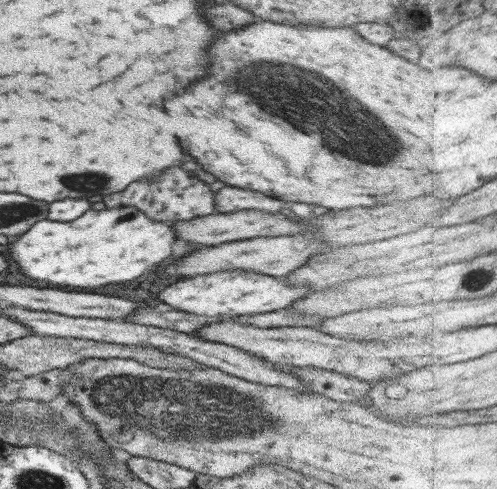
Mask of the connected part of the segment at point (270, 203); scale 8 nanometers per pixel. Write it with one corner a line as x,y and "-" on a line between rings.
223,186
213,194
213,208
215,212
237,212
237,210
265,210
265,212
279,212
288,210
283,208
285,204
273,198
267,198
257,192
247,192
247,190
237,190

